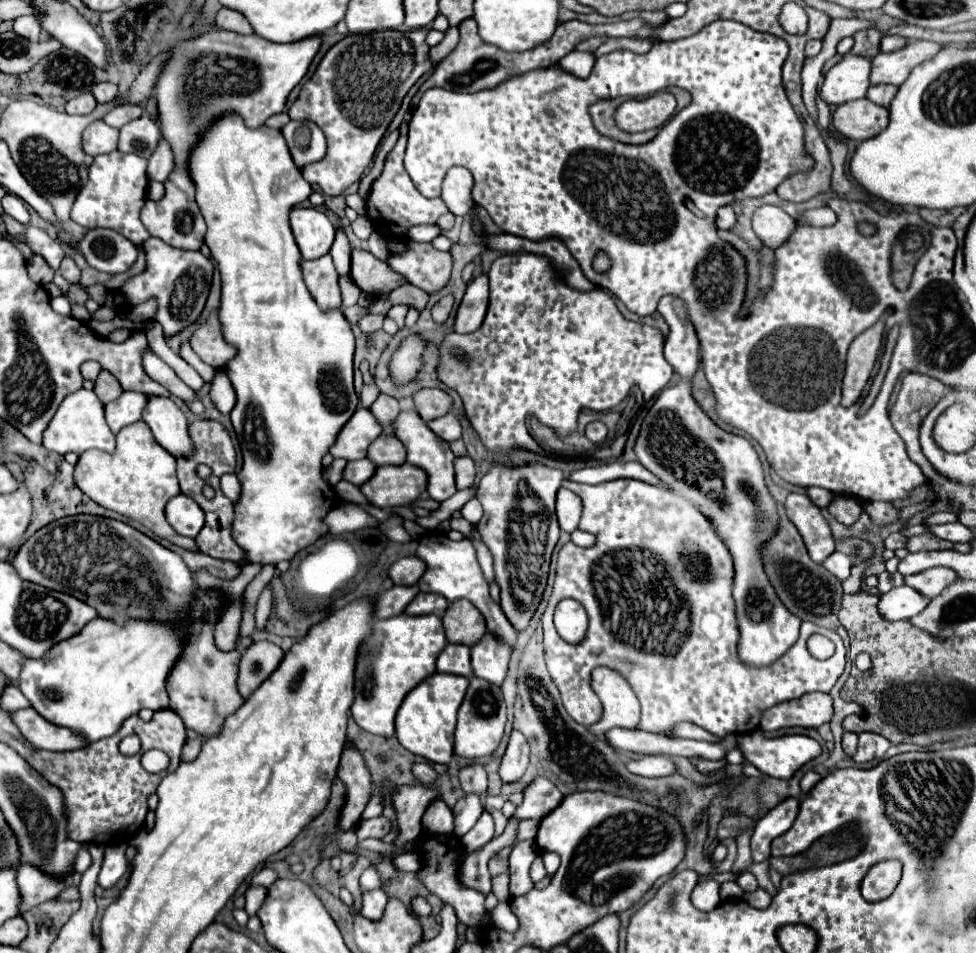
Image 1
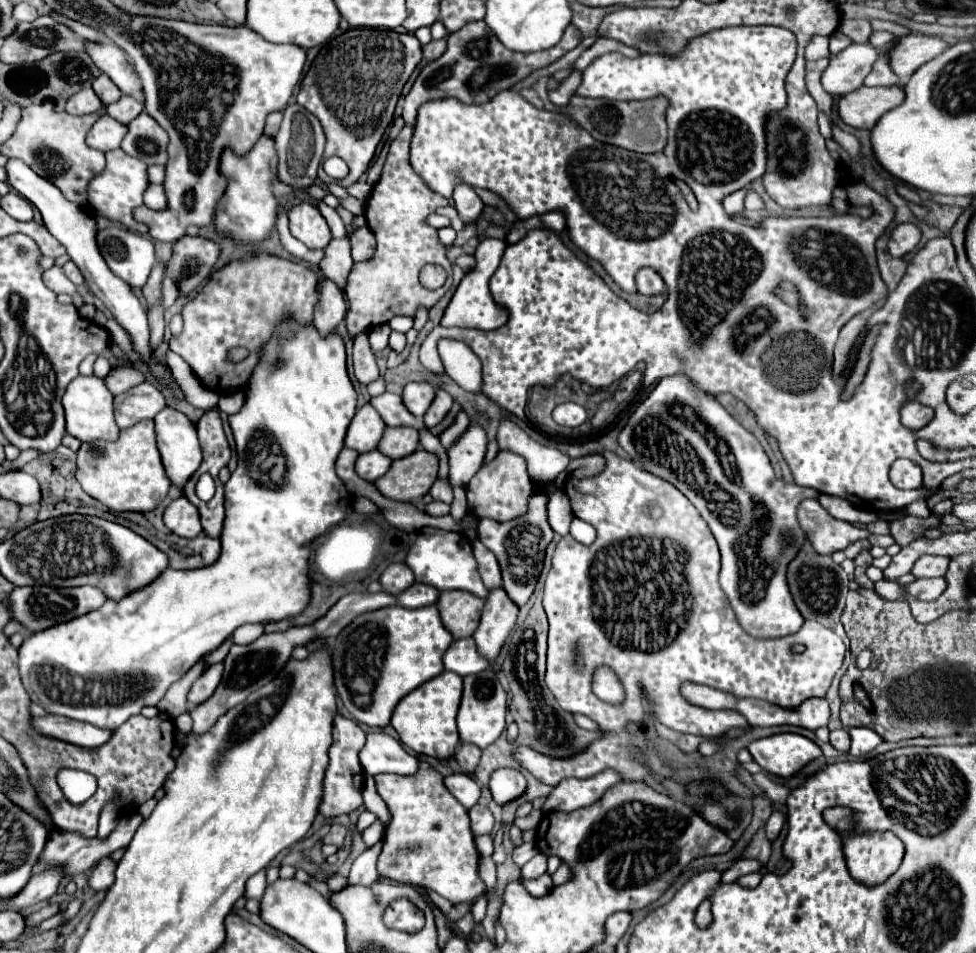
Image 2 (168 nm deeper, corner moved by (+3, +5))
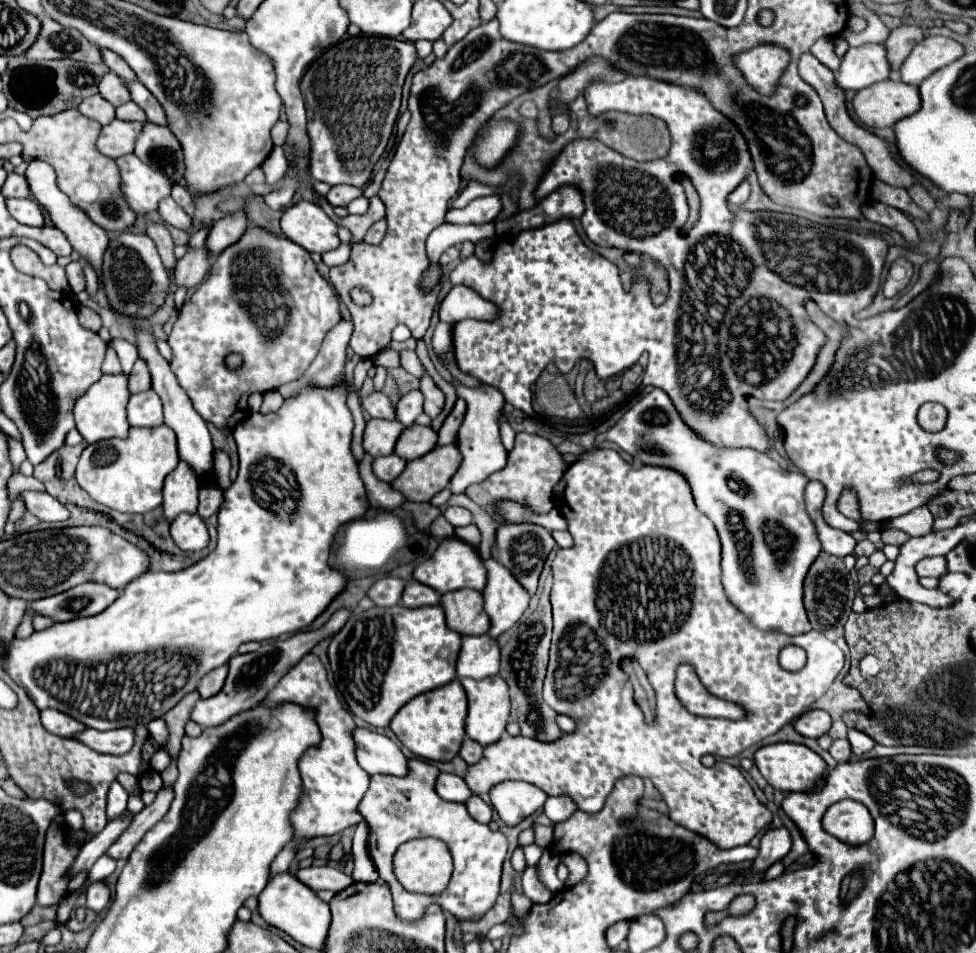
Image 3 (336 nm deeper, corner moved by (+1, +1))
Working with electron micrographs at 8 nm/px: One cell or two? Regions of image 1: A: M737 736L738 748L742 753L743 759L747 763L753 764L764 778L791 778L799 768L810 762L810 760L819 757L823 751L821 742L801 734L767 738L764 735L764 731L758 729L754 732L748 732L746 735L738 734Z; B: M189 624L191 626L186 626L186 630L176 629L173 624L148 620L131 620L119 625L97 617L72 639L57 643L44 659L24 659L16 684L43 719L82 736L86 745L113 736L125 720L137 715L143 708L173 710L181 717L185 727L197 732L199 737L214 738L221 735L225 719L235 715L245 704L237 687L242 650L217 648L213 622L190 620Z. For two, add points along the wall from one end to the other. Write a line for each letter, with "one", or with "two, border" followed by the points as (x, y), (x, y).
A: one
B: two, border (186, 629), (181, 651), (165, 680), (168, 708)

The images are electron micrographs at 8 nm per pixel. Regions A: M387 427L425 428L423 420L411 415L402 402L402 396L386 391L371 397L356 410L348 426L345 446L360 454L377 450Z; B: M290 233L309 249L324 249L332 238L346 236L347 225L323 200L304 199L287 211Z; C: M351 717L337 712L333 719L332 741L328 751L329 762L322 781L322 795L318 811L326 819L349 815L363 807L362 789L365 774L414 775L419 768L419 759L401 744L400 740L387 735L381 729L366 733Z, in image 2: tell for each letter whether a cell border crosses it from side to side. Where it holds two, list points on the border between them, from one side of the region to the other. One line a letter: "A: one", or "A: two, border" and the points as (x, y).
A: two, border (369, 401), (369, 405), (387, 426)
B: two, border (314, 201), (323, 219), (333, 237)
C: two, border (367, 733), (364, 744), (358, 754), (359, 762), (365, 773)

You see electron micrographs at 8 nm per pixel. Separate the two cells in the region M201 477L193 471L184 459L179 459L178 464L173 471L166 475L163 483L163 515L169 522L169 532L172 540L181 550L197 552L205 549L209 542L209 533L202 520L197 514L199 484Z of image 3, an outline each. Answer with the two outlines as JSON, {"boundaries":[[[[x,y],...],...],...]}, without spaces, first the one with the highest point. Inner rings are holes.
{"boundaries":[[[[179,459],[163,483],[163,515],[172,522],[183,513],[197,514],[201,477],[184,459]]],[[[183,513],[169,522],[172,540],[181,550],[197,552],[205,549],[209,542],[207,527],[198,514]]]]}

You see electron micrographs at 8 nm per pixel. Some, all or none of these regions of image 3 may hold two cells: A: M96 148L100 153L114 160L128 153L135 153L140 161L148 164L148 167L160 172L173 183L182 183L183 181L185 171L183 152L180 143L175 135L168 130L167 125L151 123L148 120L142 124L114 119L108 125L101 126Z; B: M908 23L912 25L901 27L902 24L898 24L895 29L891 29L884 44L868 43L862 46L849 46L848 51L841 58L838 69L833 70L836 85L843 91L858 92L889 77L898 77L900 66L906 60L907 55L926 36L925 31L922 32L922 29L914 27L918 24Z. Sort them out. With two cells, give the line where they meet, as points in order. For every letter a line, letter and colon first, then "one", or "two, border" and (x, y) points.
A: two, border (143, 124), (135, 138), (133, 152)
B: two, border (883, 44), (886, 60), (891, 76)

